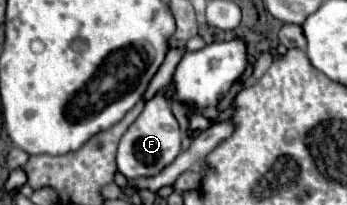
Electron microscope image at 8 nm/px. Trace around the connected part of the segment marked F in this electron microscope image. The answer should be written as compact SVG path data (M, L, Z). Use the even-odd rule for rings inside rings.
M158 92L150 102L146 102L144 112L120 138L116 154L118 172L122 172L130 180L140 176L156 176L178 154L180 154L180 126L170 110L170 102L164 98L164 92Z

